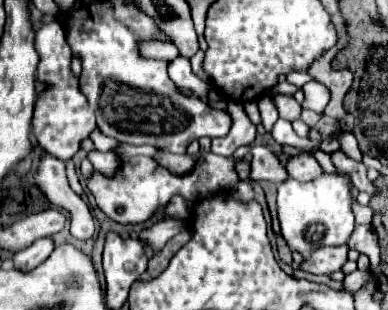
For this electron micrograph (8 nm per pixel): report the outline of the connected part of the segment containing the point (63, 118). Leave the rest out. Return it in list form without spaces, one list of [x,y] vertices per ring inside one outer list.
[[[58,20],[40,26],[40,30],[36,32],[36,50],[40,54],[36,78],[48,82],[50,90],[46,90],[35,104],[32,132],[44,150],[68,160],[80,150],[80,142],[90,136],[90,132],[96,128],[96,122],[92,110],[88,108],[88,102],[84,100],[84,96],[80,96],[80,88],[76,88],[76,76],[70,72],[72,52],[68,52],[66,32]]]

